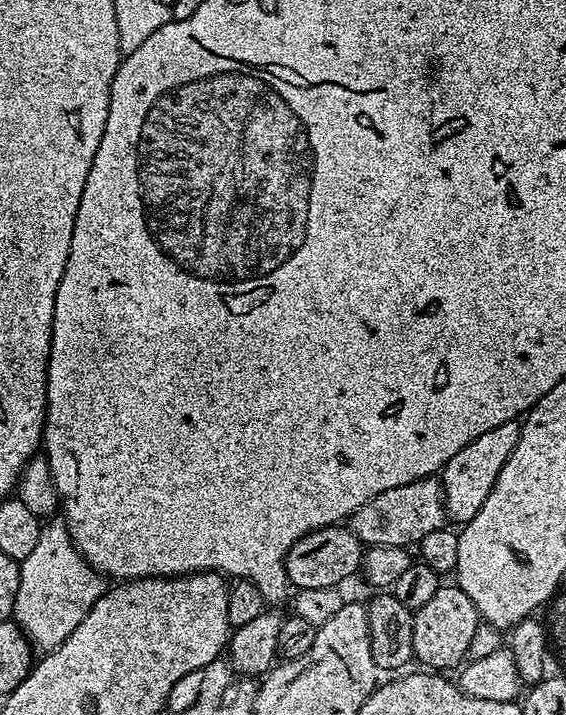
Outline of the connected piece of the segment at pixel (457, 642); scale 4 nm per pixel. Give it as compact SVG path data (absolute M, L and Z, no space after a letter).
M458 586L440 587L426 602L426 606L415 609L412 622L414 628L414 657L421 660L423 667L428 670L448 670L463 665L466 660L468 643L474 638L478 626L482 622L480 611L466 598L466 594Z

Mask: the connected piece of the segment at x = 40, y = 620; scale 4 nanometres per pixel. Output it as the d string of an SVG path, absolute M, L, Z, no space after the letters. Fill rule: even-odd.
M60 518L49 519L41 527L34 551L25 560L19 561L19 565L14 620L37 649L56 648L74 634L74 626L78 626L78 622L90 614L90 606L102 598L106 590L105 577L84 561L84 555L74 546L68 527Z

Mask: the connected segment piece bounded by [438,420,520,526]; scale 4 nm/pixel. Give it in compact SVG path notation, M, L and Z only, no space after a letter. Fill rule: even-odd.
M516 420L502 422L502 426L494 426L494 430L486 430L486 434L478 434L470 446L462 446L450 462L439 473L440 485L444 487L444 510L447 519L453 525L463 526L482 510L482 502L486 502L486 494L494 488L494 482L498 480L498 474L510 458L514 446L518 446L520 437L520 424Z

